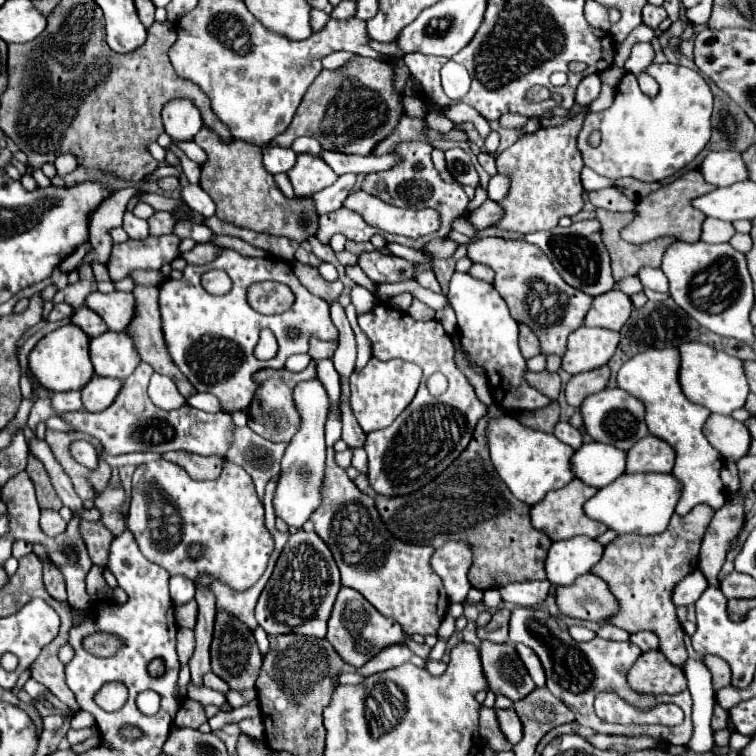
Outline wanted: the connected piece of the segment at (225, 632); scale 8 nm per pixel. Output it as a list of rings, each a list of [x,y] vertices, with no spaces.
[[[224,611],[216,613],[210,655],[212,655],[212,671],[218,677],[222,677],[232,689],[236,689],[236,691],[254,689],[254,683],[256,683],[260,667],[262,667],[262,655],[258,651],[252,631],[240,619],[234,619],[232,615],[226,615]]]

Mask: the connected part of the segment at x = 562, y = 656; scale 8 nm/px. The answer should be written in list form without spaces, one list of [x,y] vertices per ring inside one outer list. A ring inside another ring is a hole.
[[[514,607],[510,615],[510,643],[524,643],[528,645],[538,659],[542,661],[542,667],[546,671],[546,687],[554,697],[564,701],[576,715],[576,721],[584,727],[590,727],[598,733],[606,735],[652,735],[660,737],[670,745],[688,745],[688,703],[690,691],[682,691],[678,695],[642,695],[634,691],[628,685],[626,673],[630,671],[632,663],[640,657],[640,649],[630,641],[606,641],[600,637],[594,637],[588,643],[576,643],[566,623],[560,617],[552,617],[548,611],[542,609],[530,609],[530,607]],[[598,691],[618,691],[620,697],[624,697],[628,703],[636,707],[652,707],[656,703],[676,703],[684,711],[684,723],[678,727],[662,727],[662,725],[620,725],[620,723],[606,723],[596,717],[594,713],[594,697]]]

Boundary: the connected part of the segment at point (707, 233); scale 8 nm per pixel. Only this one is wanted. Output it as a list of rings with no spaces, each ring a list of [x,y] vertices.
[[[707,217],[702,224],[700,240],[707,243],[728,242],[734,235],[734,227],[730,222]]]

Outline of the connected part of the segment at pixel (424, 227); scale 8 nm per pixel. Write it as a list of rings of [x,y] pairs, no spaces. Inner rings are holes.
[[[354,191],[346,203],[348,209],[358,211],[364,221],[372,227],[378,227],[386,233],[394,235],[404,235],[410,239],[418,239],[424,235],[430,235],[438,231],[440,227],[440,215],[438,211],[430,207],[404,209],[384,203],[382,199],[364,193],[364,191]]]

